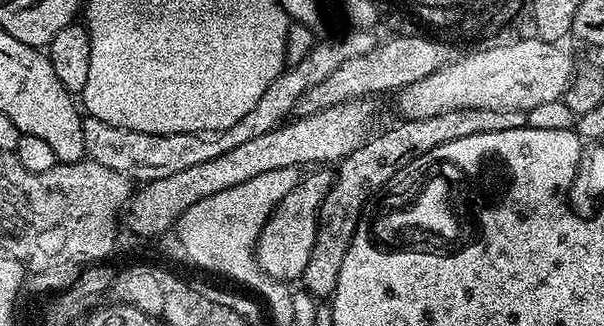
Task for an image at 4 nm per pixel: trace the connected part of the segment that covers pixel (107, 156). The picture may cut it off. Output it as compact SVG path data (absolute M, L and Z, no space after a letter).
M352 30L349 36L344 36L341 40L317 43L306 54L306 58L302 58L302 62L285 67L276 80L270 82L270 86L266 86L266 94L262 94L258 106L254 106L254 110L250 110L246 118L238 118L238 122L234 122L234 126L226 130L179 132L163 136L119 128L102 122L97 116L85 115L82 138L87 159L102 162L102 166L110 166L110 170L126 174L133 182L170 178L170 174L190 170L190 166L198 166L201 162L210 162L210 158L218 158L218 154L226 154L226 150L234 150L234 146L242 146L242 142L250 142L250 138L259 138L261 134L266 134L285 123L293 115L296 103L310 86L318 86L318 82L322 82L322 78L327 78L331 72L338 70L342 62L358 54L366 54L373 47L374 39L372 40L368 30Z

